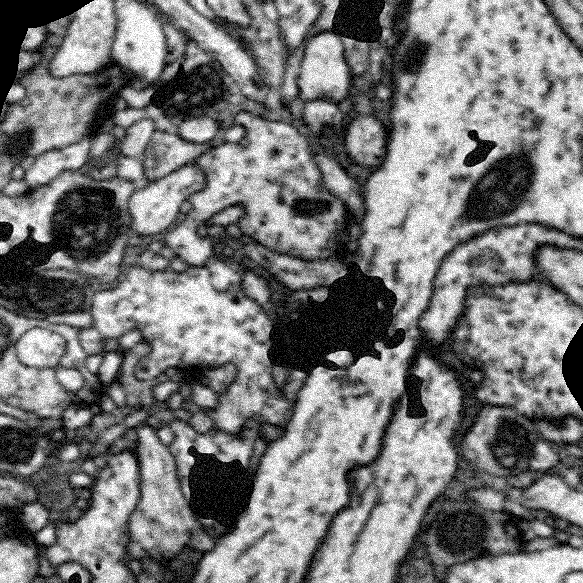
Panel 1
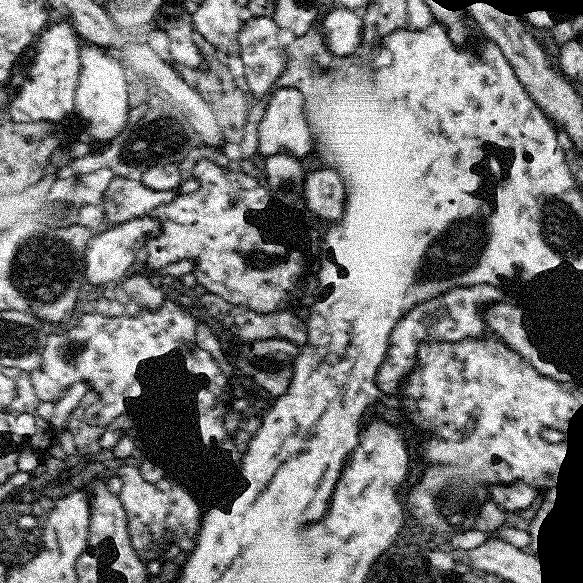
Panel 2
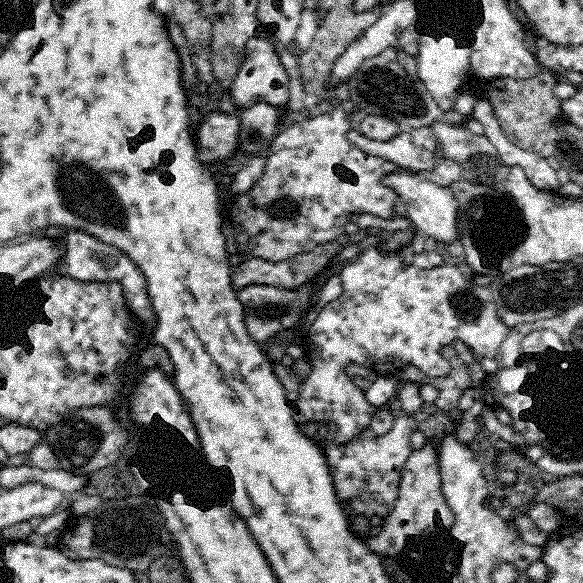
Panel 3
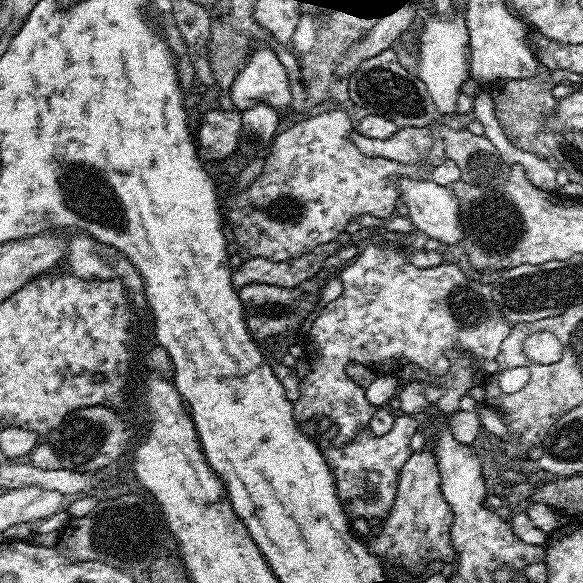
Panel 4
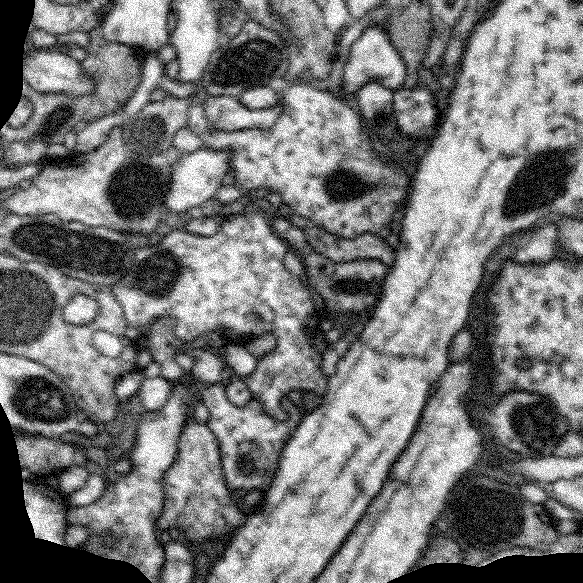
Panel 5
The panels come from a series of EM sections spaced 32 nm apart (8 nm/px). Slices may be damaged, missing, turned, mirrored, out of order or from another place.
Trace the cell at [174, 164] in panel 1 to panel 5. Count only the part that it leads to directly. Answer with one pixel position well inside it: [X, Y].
[227, 114]

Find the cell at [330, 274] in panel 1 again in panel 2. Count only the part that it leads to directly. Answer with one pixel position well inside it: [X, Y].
[248, 326]

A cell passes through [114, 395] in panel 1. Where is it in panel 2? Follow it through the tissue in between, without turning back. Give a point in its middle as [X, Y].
[69, 445]

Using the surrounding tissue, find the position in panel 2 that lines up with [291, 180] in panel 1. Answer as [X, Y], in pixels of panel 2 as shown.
[249, 232]

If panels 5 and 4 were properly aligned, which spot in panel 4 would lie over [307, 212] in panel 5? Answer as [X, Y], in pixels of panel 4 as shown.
[322, 238]

